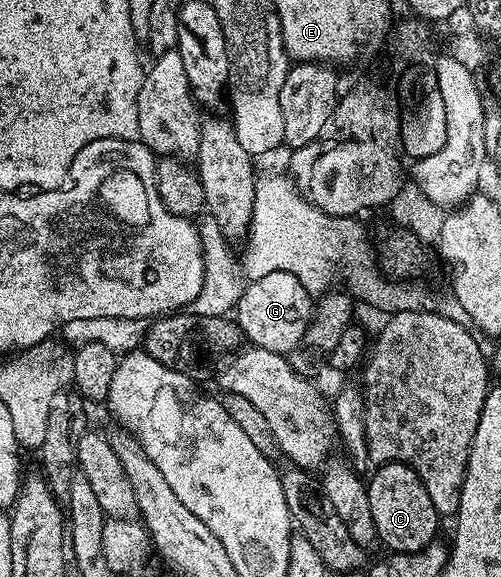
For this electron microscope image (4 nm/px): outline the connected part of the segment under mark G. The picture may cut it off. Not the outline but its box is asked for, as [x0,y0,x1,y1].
[234,273,313,356]

